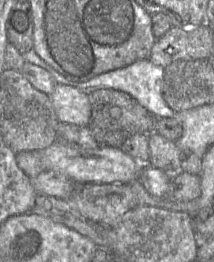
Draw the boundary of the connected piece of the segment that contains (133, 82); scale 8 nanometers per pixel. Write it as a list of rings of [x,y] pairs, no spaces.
[[[34,48],[25,52],[23,56],[25,60],[29,63],[37,65],[48,71],[51,74],[51,76],[55,79],[56,83],[70,85],[87,94],[96,89],[103,88],[123,91],[129,94],[131,97],[133,97],[140,105],[146,108],[156,118],[173,118],[173,116],[175,115],[175,112],[167,105],[162,96],[164,68],[153,64],[148,59],[138,60],[126,67],[102,73],[84,82],[77,82],[67,79],[59,72],[57,72],[55,69],[53,69],[50,65],[48,65],[43,59],[39,57],[39,55],[35,52]]]

